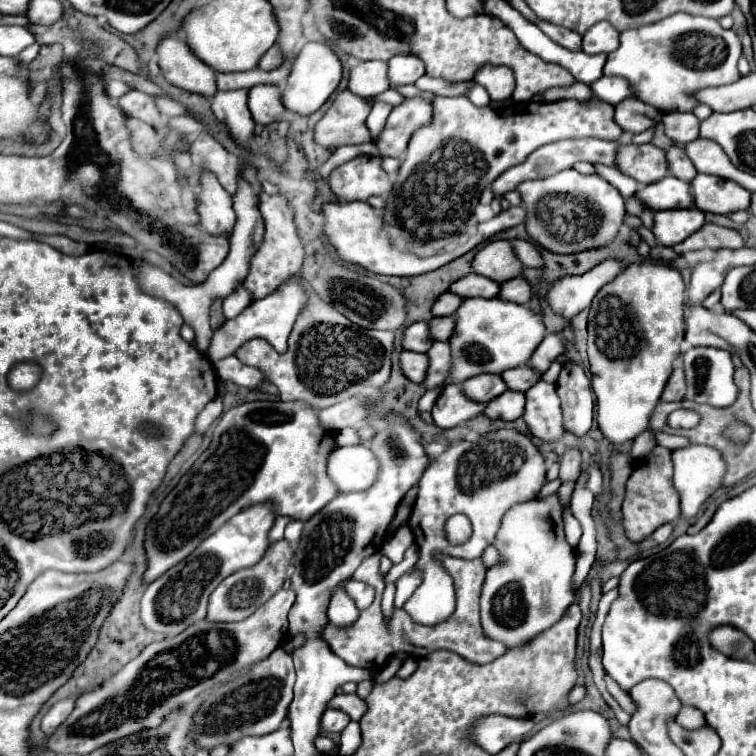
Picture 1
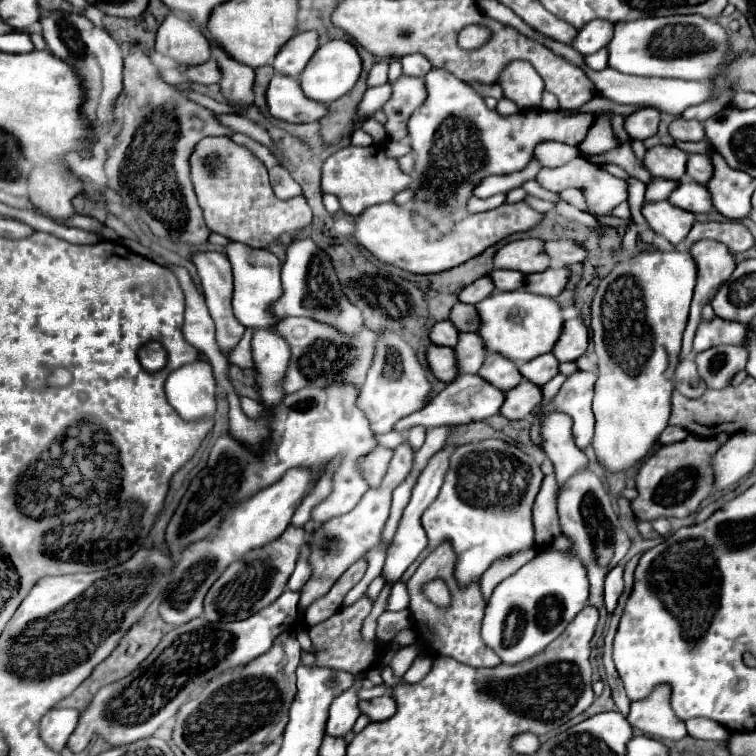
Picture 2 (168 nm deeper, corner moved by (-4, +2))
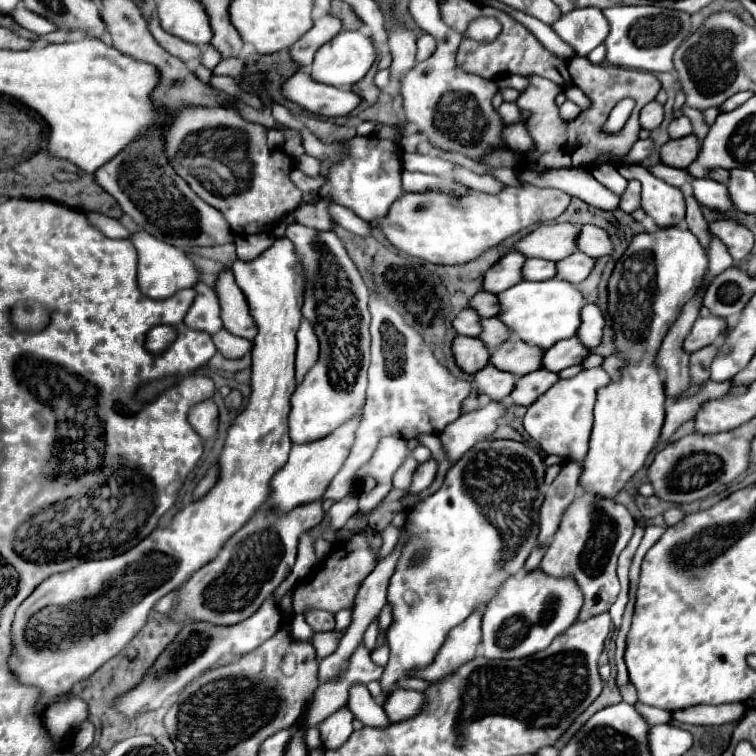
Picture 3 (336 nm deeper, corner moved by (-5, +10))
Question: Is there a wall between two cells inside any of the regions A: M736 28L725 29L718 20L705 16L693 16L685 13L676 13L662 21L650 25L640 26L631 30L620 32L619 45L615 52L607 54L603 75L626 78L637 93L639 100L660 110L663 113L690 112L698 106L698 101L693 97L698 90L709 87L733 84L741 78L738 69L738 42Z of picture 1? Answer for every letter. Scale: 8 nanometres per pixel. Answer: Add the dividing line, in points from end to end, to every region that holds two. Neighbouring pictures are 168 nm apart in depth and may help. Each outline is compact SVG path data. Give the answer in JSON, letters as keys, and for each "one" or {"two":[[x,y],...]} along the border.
{"A":"one"}

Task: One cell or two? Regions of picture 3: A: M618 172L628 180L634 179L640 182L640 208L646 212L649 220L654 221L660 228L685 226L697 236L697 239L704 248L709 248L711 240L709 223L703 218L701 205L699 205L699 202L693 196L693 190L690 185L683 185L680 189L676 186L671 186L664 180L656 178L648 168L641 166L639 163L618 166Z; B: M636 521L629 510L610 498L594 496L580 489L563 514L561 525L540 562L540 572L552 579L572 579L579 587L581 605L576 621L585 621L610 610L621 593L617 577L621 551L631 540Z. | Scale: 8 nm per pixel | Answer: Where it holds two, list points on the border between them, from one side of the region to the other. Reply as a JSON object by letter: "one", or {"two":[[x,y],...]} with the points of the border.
{"A":{"two":[[680,189],[679,191],[683,196],[685,205],[685,225]]},"B":"one"}

